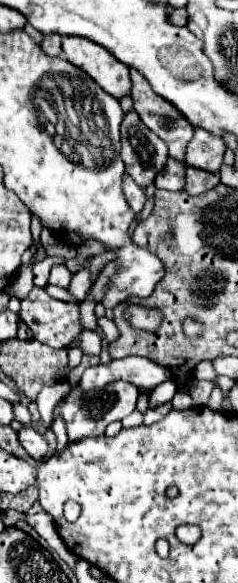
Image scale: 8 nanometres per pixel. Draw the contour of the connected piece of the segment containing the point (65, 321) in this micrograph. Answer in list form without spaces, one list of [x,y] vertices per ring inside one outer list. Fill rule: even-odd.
[[[34,287],[20,307],[20,319],[28,325],[34,339],[54,349],[64,349],[80,333],[78,305],[52,299],[46,289]]]

